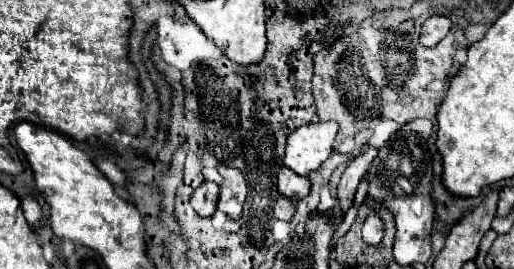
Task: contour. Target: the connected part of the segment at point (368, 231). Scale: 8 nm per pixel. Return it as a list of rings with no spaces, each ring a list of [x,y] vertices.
[[[371,212],[363,224],[363,240],[367,244],[379,244],[383,238],[383,224],[375,212]]]

